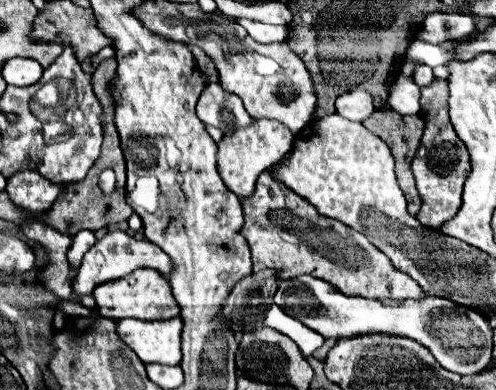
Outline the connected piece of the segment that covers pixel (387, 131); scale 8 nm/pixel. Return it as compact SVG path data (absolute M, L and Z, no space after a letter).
M375 110L367 120L363 120L363 126L367 130L371 130L373 134L377 134L393 152L395 156L395 172L397 172L397 180L399 180L399 186L407 198L407 208L409 212L415 216L421 208L421 198L417 194L417 188L415 188L415 178L413 178L413 172L411 172L411 160L417 152L417 146L419 146L419 140L421 140L421 134L423 134L423 128L425 128L425 122L423 118L419 116L401 116L397 114L395 110Z

